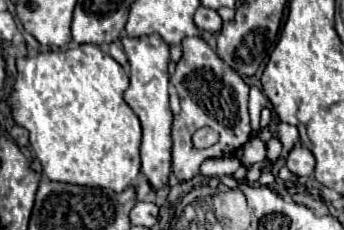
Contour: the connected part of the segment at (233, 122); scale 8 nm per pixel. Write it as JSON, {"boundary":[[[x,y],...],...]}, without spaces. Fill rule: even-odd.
{"boundary":[[[190,37],[182,41],[184,55],[176,63],[176,71],[170,77],[172,85],[176,87],[180,95],[182,111],[180,115],[174,115],[172,125],[172,173],[178,179],[178,183],[186,183],[200,175],[200,165],[206,159],[218,159],[218,157],[234,157],[240,147],[244,147],[250,141],[252,127],[248,117],[248,83],[242,75],[238,75],[232,67],[228,67],[200,37]],[[210,127],[220,137],[218,143],[206,149],[196,149],[192,143],[192,135],[202,129]]]}

